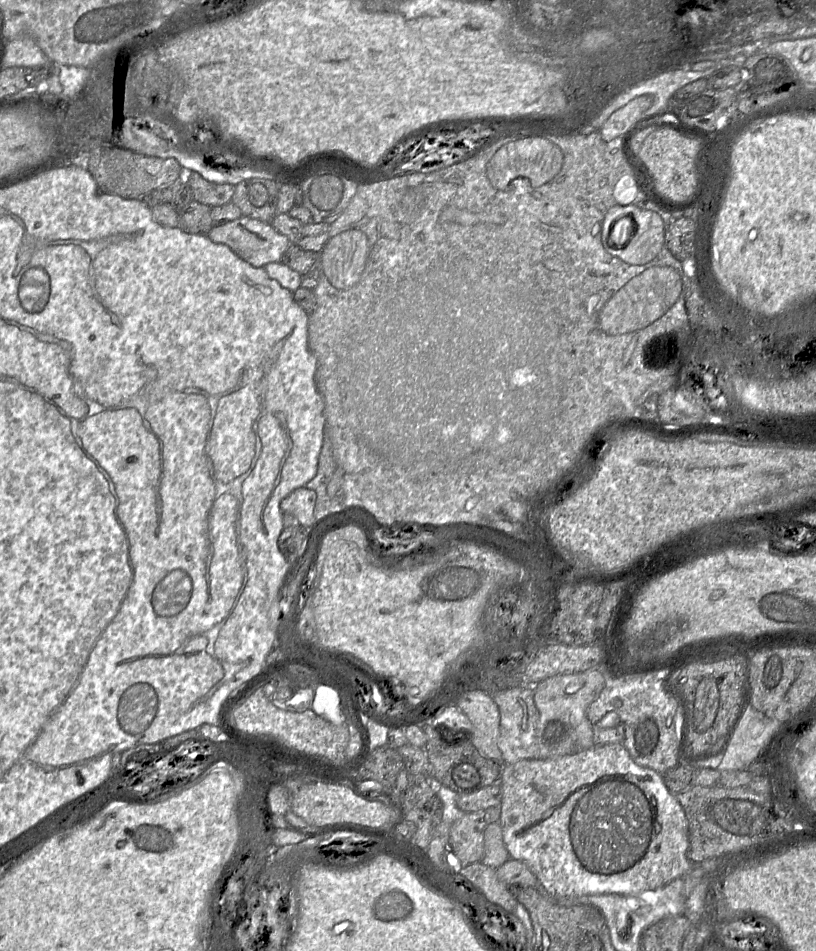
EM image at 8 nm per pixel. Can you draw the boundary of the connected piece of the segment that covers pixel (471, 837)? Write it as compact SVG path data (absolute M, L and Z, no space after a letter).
M501 804L476 812L465 813L450 826L450 846L454 855L461 862L462 867L481 862L484 856L484 830L494 822L499 822Z

